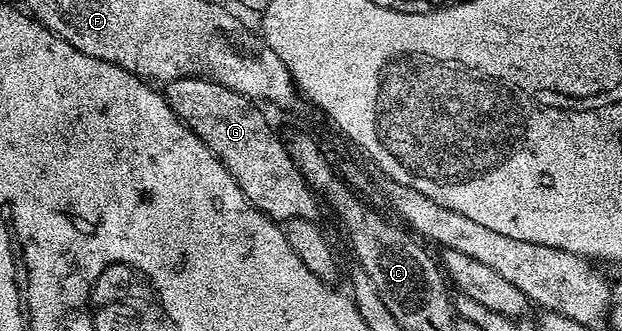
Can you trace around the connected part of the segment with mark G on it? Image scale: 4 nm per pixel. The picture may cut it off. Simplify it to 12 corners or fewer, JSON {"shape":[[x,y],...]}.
{"shape":[[176,78],[170,108],[275,222],[322,202],[261,107]]}

